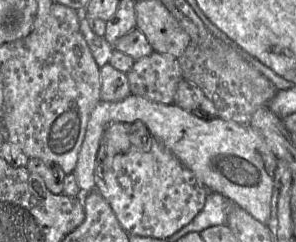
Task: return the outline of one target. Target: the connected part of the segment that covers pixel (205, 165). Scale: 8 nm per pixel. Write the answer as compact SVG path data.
M130 94L121 101L100 101L88 120L78 160L73 171L79 188L89 192L95 188L96 157L106 125L142 122L177 159L204 184L209 192L224 196L267 225L271 215L274 171L277 159L263 137L247 123L220 117L202 119L177 105L161 104Z

